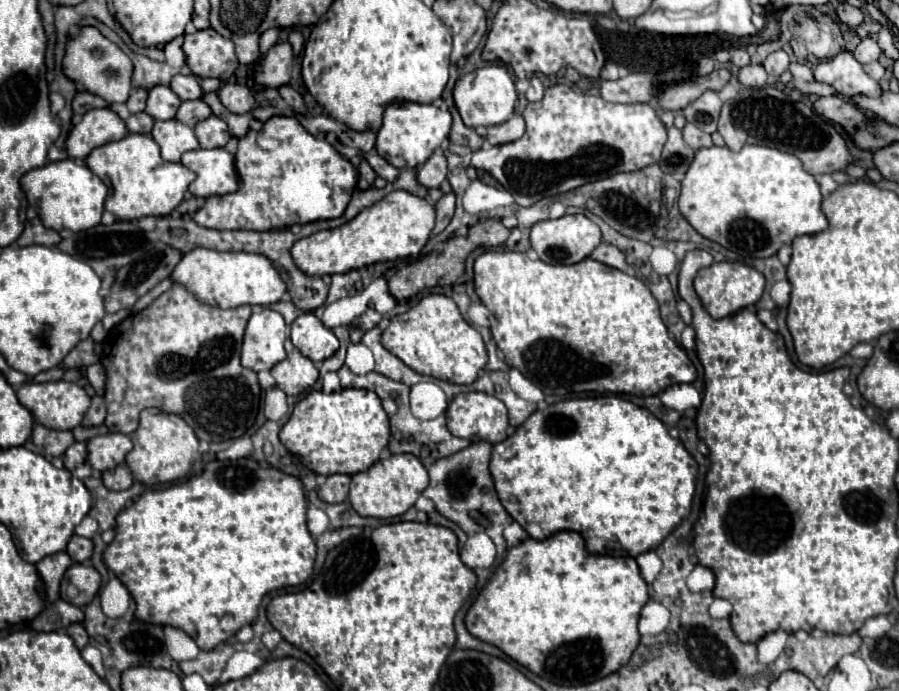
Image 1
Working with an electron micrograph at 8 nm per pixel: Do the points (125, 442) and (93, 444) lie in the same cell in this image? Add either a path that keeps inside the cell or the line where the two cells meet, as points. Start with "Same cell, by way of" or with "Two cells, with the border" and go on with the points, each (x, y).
Same cell, by way of (94, 443)

